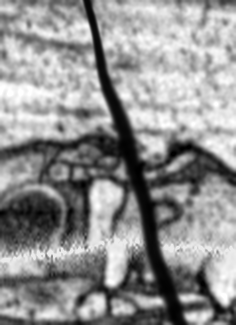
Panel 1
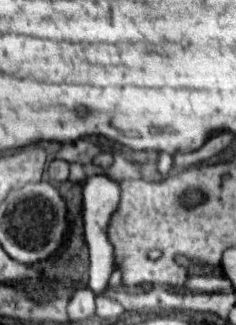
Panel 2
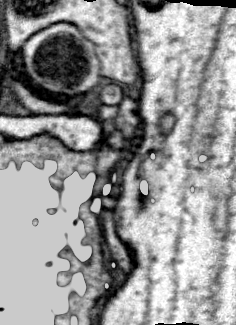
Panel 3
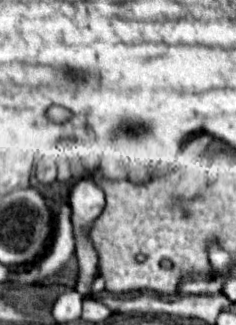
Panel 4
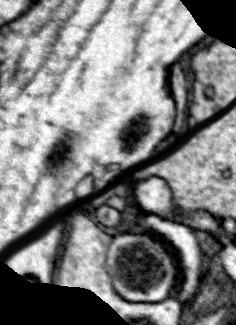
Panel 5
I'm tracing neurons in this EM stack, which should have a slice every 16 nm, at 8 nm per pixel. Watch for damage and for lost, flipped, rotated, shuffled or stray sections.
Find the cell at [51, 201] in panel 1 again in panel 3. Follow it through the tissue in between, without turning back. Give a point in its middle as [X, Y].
[60, 60]

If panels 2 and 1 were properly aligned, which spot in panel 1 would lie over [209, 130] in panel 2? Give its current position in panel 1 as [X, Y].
[174, 147]

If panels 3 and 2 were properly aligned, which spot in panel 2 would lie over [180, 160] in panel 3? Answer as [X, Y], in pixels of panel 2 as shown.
[117, 94]

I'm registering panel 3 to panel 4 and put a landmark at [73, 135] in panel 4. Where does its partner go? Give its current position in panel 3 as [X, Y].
[147, 137]

